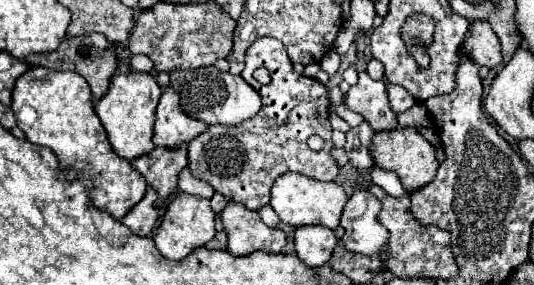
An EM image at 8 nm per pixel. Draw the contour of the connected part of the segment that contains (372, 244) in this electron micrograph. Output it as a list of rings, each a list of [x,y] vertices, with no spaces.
[[[362,184],[356,186],[354,196],[346,202],[340,226],[346,230],[342,244],[360,254],[380,254],[388,244],[388,230],[376,220],[380,202],[366,192]]]

